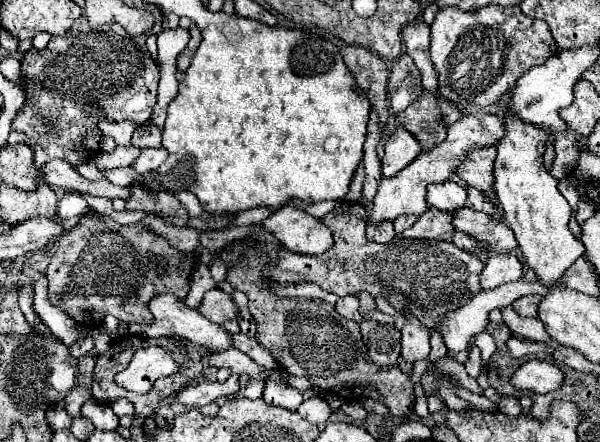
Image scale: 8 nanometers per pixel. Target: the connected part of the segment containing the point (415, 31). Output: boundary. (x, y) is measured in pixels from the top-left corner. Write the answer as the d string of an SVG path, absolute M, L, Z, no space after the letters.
M418 21L408 23L402 29L402 41L404 41L406 53L412 57L412 61L416 63L422 75L424 89L430 93L438 93L438 73L430 59L430 27Z

